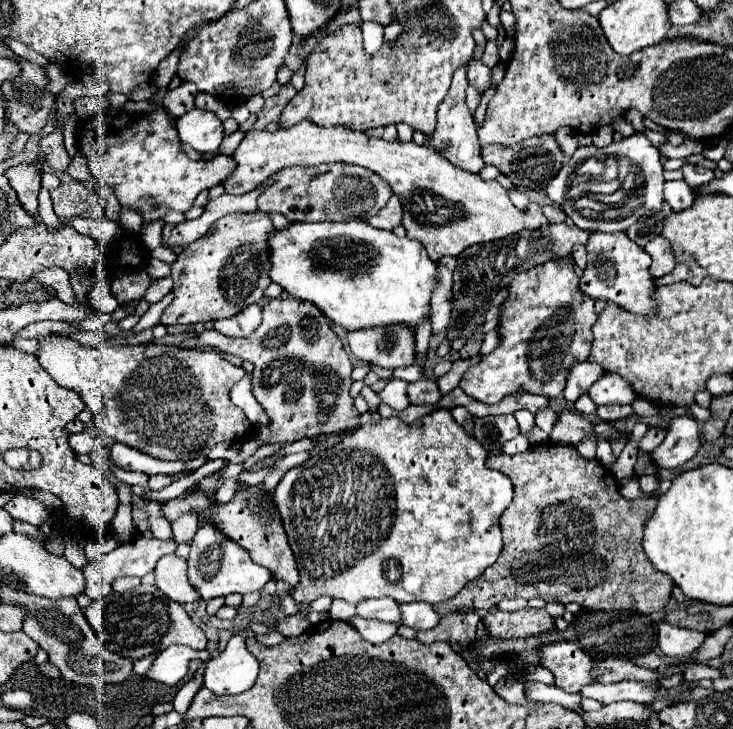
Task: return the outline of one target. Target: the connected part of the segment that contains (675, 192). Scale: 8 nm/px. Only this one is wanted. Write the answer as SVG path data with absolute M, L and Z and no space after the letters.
M678 179L678 181L666 181L664 183L664 197L674 211L682 211L682 209L688 209L688 205L692 205L696 195L686 185L686 181Z

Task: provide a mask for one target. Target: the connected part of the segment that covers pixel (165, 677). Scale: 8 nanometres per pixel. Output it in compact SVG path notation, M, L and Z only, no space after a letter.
M168 647L164 649L150 671L146 673L150 679L160 679L166 685L178 685L182 677L188 673L188 661L190 659L201 659L209 661L213 654L207 650L194 651L190 647Z

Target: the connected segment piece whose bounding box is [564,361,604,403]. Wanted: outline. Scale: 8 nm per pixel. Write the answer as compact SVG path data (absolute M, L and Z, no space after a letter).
M582 361L580 365L572 365L572 369L568 369L568 385L564 389L566 401L574 403L580 395L588 393L590 385L602 375L604 375L604 369L596 363Z

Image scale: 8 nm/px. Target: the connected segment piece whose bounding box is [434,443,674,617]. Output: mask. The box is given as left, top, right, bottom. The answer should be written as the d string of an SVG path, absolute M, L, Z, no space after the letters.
M552 443L532 445L528 451L518 455L492 453L486 459L490 469L496 469L510 477L514 485L514 499L500 517L504 549L494 565L490 565L476 581L468 583L456 597L434 605L440 617L462 609L492 611L504 599L532 599L542 597L552 603L578 603L590 611L638 611L654 613L662 611L670 599L674 587L672 579L656 569L644 555L642 531L648 513L656 505L656 497L642 497L636 501L624 499L618 493L616 477L600 465L600 461L584 459L574 447L556 447Z

